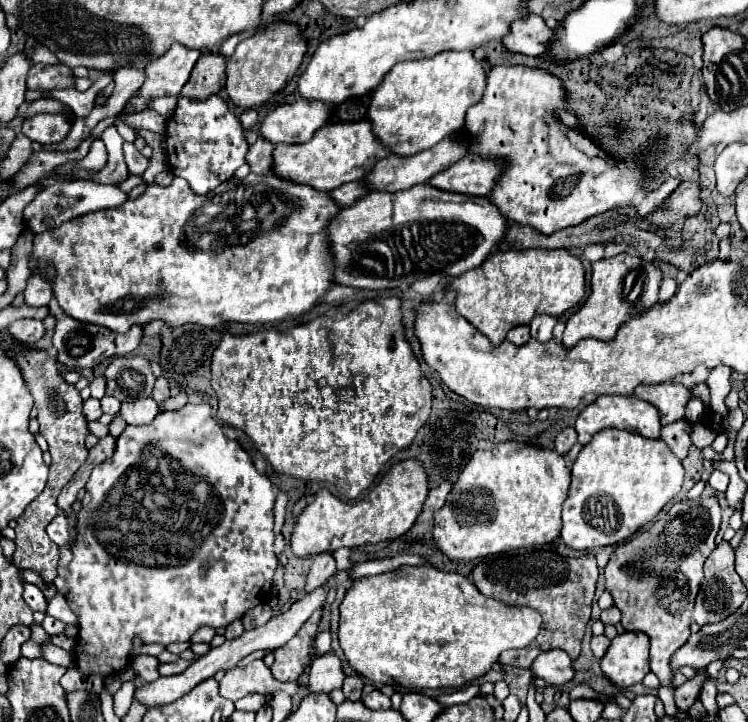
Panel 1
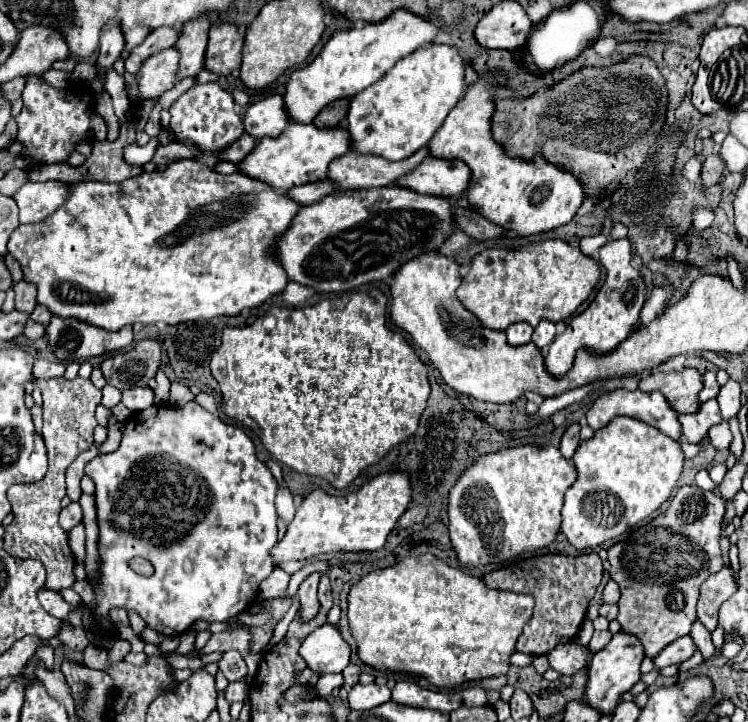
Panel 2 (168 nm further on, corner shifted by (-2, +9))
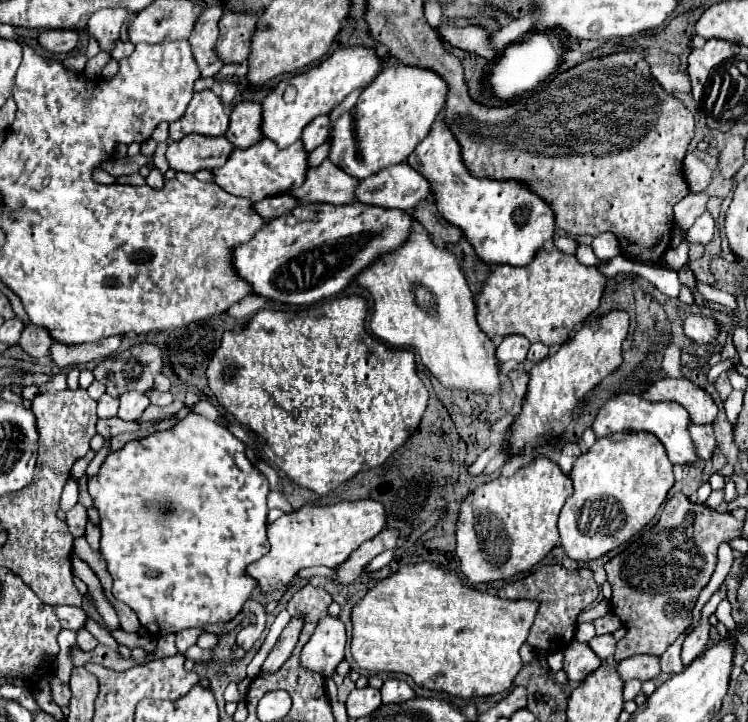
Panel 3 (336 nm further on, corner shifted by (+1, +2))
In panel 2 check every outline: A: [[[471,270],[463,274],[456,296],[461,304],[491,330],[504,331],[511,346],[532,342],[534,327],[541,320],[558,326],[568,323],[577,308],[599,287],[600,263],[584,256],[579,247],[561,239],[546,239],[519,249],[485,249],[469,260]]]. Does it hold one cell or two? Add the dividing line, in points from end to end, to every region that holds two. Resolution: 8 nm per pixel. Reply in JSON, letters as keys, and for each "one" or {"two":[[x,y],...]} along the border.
{"A":{"two":[[533,327],[526,321],[517,321],[513,322],[504,331]]}}

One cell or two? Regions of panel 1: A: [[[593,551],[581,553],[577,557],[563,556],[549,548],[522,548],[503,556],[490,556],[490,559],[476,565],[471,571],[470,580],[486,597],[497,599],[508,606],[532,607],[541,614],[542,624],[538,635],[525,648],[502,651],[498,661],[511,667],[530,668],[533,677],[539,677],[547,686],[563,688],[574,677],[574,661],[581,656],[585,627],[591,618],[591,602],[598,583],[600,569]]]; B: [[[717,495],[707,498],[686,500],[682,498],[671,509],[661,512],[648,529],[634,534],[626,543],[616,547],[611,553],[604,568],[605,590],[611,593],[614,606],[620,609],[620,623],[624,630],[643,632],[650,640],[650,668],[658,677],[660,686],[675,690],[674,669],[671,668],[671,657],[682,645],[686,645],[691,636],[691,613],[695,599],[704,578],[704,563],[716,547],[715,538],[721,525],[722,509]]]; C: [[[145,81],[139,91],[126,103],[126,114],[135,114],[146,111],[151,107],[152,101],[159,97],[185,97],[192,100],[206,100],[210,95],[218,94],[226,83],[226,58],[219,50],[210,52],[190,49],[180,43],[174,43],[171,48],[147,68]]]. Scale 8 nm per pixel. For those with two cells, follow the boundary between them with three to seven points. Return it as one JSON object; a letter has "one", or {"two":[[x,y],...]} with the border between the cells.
{"A":{"two":[[573,661],[561,648],[555,647],[541,652],[530,663],[530,667]]},"B":"one","C":{"two":[[203,53],[194,63],[185,84],[179,91],[180,95]]}}

